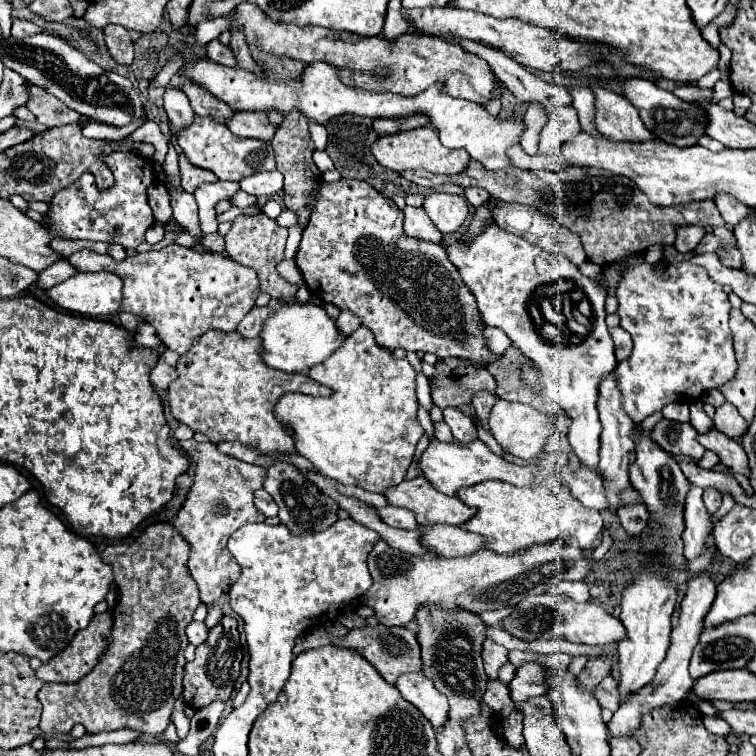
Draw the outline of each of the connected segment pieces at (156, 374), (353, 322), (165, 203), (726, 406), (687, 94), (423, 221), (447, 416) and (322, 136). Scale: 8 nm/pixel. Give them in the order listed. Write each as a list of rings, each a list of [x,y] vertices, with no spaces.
[[[159,359],[151,369],[151,383],[157,389],[167,389],[169,383],[175,379],[177,379],[177,369],[173,365],[167,365],[163,359]]]
[[[343,311],[343,313],[337,317],[335,325],[337,325],[337,331],[339,331],[341,335],[351,335],[361,323],[359,323],[359,319],[355,319],[353,315],[349,315],[347,311]]]
[[[160,184],[152,185],[147,190],[147,199],[156,221],[162,225],[169,222],[172,209],[166,188]]]
[[[723,403],[717,407],[713,423],[721,433],[725,433],[727,437],[733,437],[733,439],[743,437],[747,431],[747,425],[743,423],[743,419],[739,419],[739,413],[735,411],[735,407],[731,403]]]
[[[681,85],[681,87],[675,87],[673,91],[679,99],[683,101],[693,101],[693,99],[711,99],[713,97],[713,89],[701,89],[697,85]]]
[[[407,205],[403,209],[403,213],[405,213],[405,233],[409,237],[425,239],[425,241],[433,241],[433,243],[441,243],[441,233],[431,223],[431,219],[423,211],[423,207],[409,207]]]
[[[445,407],[443,409],[443,421],[451,427],[453,437],[463,441],[463,443],[467,443],[467,441],[477,437],[477,429],[471,423],[471,419],[457,407]]]
[[[309,119],[309,133],[311,133],[311,139],[315,143],[315,149],[325,149],[325,145],[327,145],[327,131],[325,131],[325,127]]]

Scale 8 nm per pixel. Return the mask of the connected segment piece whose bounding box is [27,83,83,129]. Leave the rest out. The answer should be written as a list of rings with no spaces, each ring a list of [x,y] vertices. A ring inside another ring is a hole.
[[[27,83],[27,91],[31,93],[31,99],[27,103],[27,109],[37,117],[39,123],[45,127],[59,127],[75,123],[75,119],[81,119],[77,111],[71,111],[65,103],[55,99],[51,93],[47,93],[43,87],[33,87]]]

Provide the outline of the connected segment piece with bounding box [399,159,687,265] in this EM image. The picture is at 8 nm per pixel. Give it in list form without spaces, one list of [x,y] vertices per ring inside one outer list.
[[[471,159],[467,169],[455,175],[433,175],[421,169],[401,171],[399,175],[415,185],[429,189],[437,189],[443,183],[457,183],[463,187],[481,187],[489,191],[491,197],[507,203],[531,205],[555,217],[567,229],[577,233],[585,247],[587,261],[597,265],[609,265],[621,255],[645,251],[649,245],[655,243],[673,245],[675,225],[687,225],[687,221],[679,213],[681,207],[653,205],[631,179],[595,167],[569,167],[563,173],[519,171],[519,169],[487,171],[479,161]]]

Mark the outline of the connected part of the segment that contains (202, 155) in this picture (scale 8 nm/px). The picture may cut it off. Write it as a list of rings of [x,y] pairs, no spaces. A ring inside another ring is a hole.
[[[195,115],[193,123],[185,129],[179,131],[177,135],[177,145],[185,153],[191,165],[213,171],[221,181],[241,181],[243,177],[249,177],[259,171],[273,171],[275,169],[275,157],[273,157],[273,147],[269,141],[261,139],[243,139],[237,137],[229,131],[227,125],[215,123],[211,117],[201,117]]]

